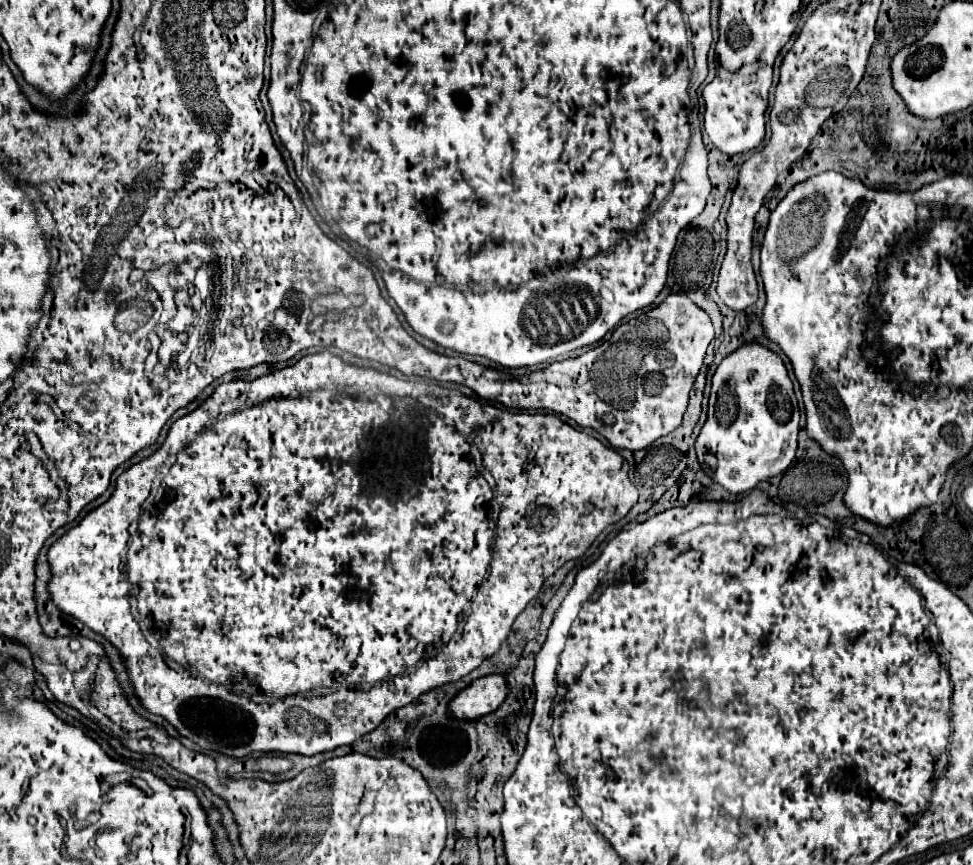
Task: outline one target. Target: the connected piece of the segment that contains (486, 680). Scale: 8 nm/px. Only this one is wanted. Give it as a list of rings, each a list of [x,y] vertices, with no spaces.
[[[489,674],[473,680],[463,692],[451,700],[451,714],[455,718],[481,718],[489,712],[495,712],[509,694],[509,684],[501,674]]]

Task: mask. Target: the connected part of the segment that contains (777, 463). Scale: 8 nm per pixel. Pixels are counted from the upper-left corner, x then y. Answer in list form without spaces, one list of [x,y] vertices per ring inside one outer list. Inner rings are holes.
[[[745,344],[713,374],[707,422],[697,436],[695,452],[701,466],[707,464],[707,456],[715,458],[711,478],[737,496],[781,474],[793,462],[797,432],[799,406],[781,358],[759,344]]]

